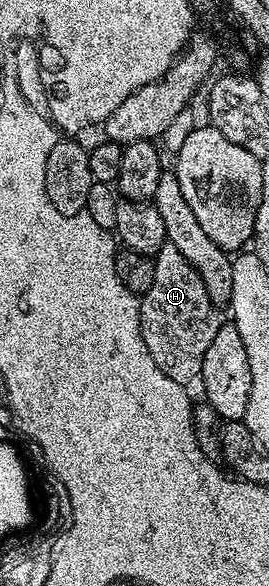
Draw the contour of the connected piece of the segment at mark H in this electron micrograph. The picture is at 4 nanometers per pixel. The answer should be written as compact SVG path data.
M165 242L160 252L153 254L152 261L152 288L141 295L138 303L140 332L160 372L172 380L190 384L193 378L195 381L201 375L204 352L208 352L218 331L219 307L208 296L208 288L204 288L200 272L184 260L184 255L171 242Z

